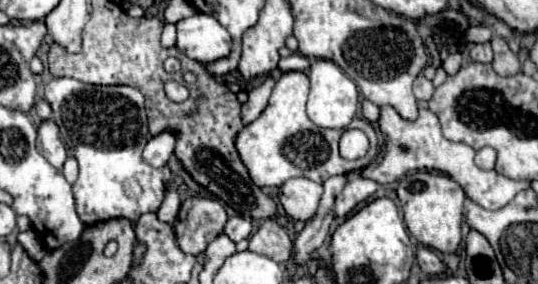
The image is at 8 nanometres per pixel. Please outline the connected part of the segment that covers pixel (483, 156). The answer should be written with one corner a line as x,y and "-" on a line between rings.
483,147
481,151
477,151
475,163
481,169
493,169
495,167
495,151
491,147

